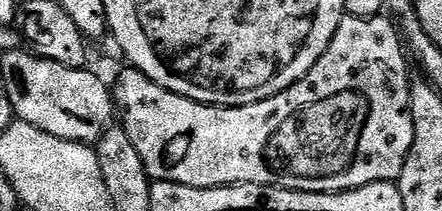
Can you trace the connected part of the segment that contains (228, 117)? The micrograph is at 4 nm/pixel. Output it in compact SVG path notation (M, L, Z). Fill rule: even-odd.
M389 16L376 18L351 18L344 17L323 56L291 88L279 92L262 102L247 104L246 106L204 106L190 98L179 96L151 80L143 72L132 68L125 68L117 78L117 83L112 83L113 100L116 113L119 115L120 125L124 126L127 136L131 136L131 144L139 152L143 164L147 168L150 179L158 182L174 182L180 186L194 186L215 188L216 186L244 186L246 182L254 182L257 186L277 186L280 190L298 190L312 194L338 194L355 188L363 188L367 184L376 182L396 183L403 172L403 164L411 152L411 144L415 140L415 124L411 116L411 77L409 78L409 62L407 47L398 23Z

